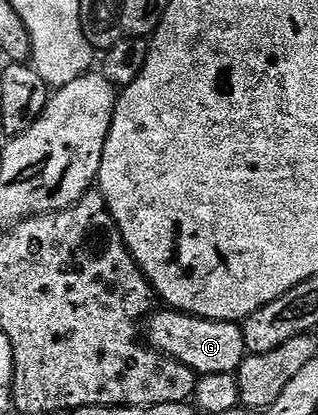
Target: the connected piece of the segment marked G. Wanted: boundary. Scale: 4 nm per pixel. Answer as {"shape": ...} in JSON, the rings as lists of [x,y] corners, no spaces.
{"shape":[[[155,310],[149,316],[150,324],[144,327],[145,334],[146,331],[150,334],[149,346],[175,359],[177,363],[184,364],[195,376],[201,377],[212,373],[234,375],[239,365],[246,360],[246,342],[238,323],[220,323],[217,319],[200,319],[197,315],[188,315],[184,311],[161,310]]]}

